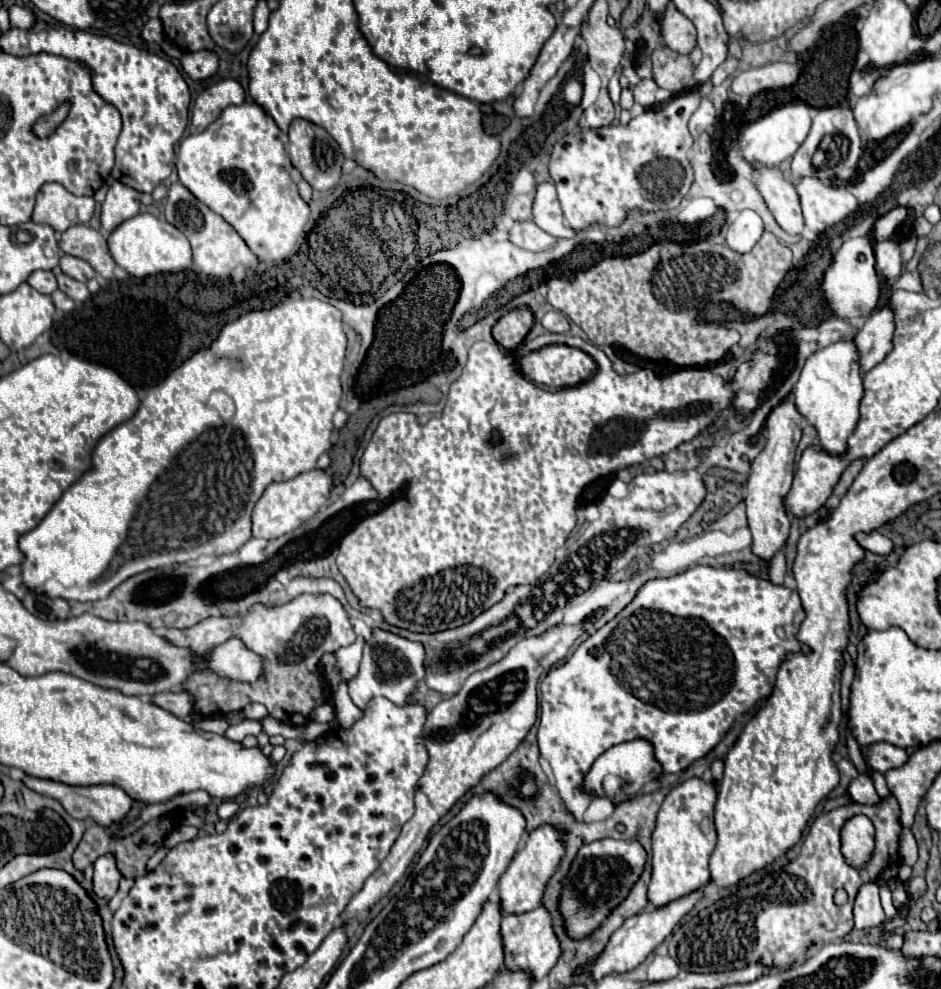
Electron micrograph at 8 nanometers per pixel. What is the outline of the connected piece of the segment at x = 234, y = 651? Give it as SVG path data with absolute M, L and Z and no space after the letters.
M230 639L216 647L206 663L198 663L198 669L210 667L212 671L230 677L234 681L256 681L262 673L262 659L248 651L238 639Z

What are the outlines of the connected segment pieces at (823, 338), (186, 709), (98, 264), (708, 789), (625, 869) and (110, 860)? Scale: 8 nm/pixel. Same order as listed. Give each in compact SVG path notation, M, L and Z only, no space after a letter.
M824 317L818 329L818 347L828 347L834 341L840 339L852 339L856 333L856 327L838 319L838 317Z
M160 693L160 695L152 697L152 703L156 703L162 709L172 711L176 717L180 717L180 719L184 719L188 723L200 719L192 711L192 697L188 693Z
M74 225L60 235L60 249L68 255L88 261L100 277L108 281L116 279L114 275L116 265L114 265L114 259L110 257L106 237L100 231L88 225Z
M702 777L686 779L684 783L676 785L664 799L660 813L658 813L656 829L652 833L652 879L650 879L650 887L648 887L648 899L652 905L656 905L656 907L666 905L690 891L696 891L698 887L702 887L710 881L708 857L716 845L716 829L714 829L714 801L716 799L718 799L716 783L704 781Z
M600 839L584 845L578 851L572 869L566 875L562 901L560 901L562 913L566 917L568 935L574 939L582 939L590 935L606 919L606 915L620 901L624 901L630 887L638 881L644 863L646 863L646 851L638 841L626 843L616 839Z
M112 853L100 855L94 861L94 891L98 897L106 897L112 899L118 891L118 881L122 879L118 865L116 865L116 857Z

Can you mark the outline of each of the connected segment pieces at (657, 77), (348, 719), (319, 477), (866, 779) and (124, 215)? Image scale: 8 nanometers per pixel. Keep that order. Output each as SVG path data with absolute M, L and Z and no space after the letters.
M658 47L652 53L652 75L656 85L668 89L674 95L694 87L692 69L694 67L688 55L682 55L682 59L678 59L678 53L668 47Z
M340 683L336 695L334 695L334 709L336 709L336 717L338 717L338 723L340 727L350 727L356 719L362 717L360 709L352 703L352 699L348 697L348 691L346 691L346 683Z
M306 471L290 481L268 485L252 511L252 537L272 541L298 529L304 521L308 521L318 513L318 509L326 503L330 489L332 477L324 471Z
M862 773L860 777L856 777L850 787L848 787L848 793L852 797L854 803L862 803L862 805L876 805L880 801L876 789L874 789L874 783L872 783L872 777L870 773Z
M114 181L106 201L102 203L102 227L106 233L112 233L122 221L138 215L140 211L140 191Z

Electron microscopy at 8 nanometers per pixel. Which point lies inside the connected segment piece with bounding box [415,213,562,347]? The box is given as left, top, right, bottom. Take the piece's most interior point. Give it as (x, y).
(468, 258)

